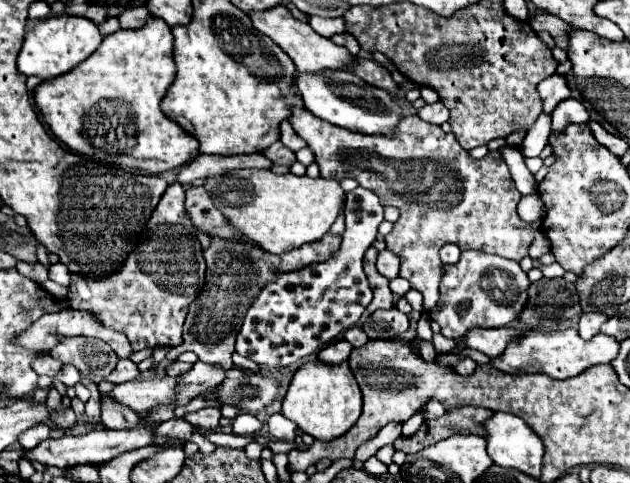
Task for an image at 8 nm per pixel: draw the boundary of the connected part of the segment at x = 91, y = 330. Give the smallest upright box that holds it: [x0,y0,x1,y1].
[16,309,132,359]

